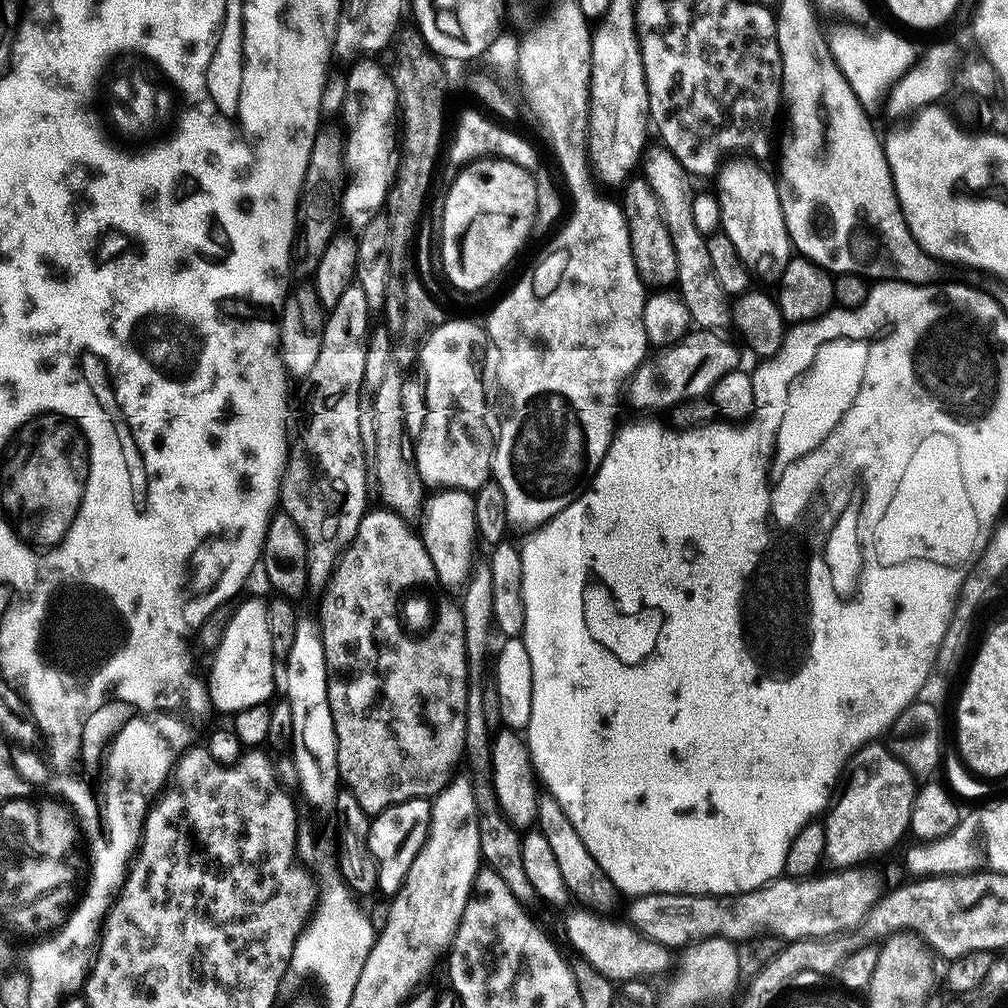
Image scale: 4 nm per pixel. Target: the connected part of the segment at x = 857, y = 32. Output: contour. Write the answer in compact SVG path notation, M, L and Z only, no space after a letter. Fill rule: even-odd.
M860 26L840 28L831 33L830 47L837 66L842 70L846 82L850 82L850 90L858 98L858 102L870 114L885 107L888 94L897 82L911 70L918 59L918 51L904 36L896 32L863 32Z

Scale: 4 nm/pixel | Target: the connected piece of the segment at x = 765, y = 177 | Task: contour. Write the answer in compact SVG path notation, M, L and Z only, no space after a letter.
M752 158L729 159L715 177L714 191L720 198L722 234L734 242L738 256L753 277L760 279L761 276L764 280L776 282L779 281L782 270L786 270L794 249L786 230L776 180L773 173L771 176L760 164L763 163Z

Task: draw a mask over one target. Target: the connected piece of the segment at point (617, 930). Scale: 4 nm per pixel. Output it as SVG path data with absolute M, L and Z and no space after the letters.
M576 908L570 916L570 930L576 934L577 952L592 964L604 977L613 982L641 979L662 973L672 964L671 951L662 944L648 940L629 923L614 922L611 917L594 913L585 908Z

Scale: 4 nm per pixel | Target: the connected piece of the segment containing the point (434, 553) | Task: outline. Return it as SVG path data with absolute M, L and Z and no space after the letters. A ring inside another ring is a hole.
M461 488L433 491L427 497L423 515L425 520L422 539L426 546L426 554L430 554L430 562L434 562L439 587L463 589L474 567L472 551L475 550L476 544L478 545L473 493L464 492Z

